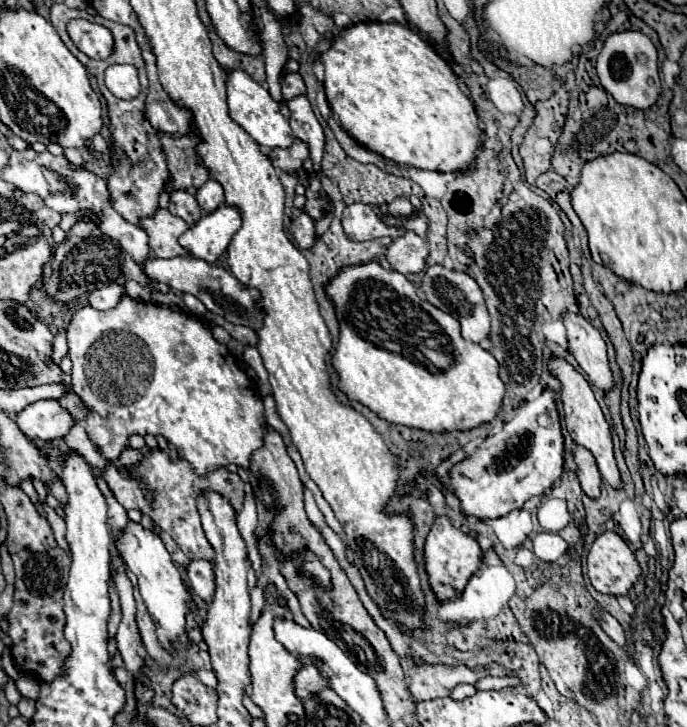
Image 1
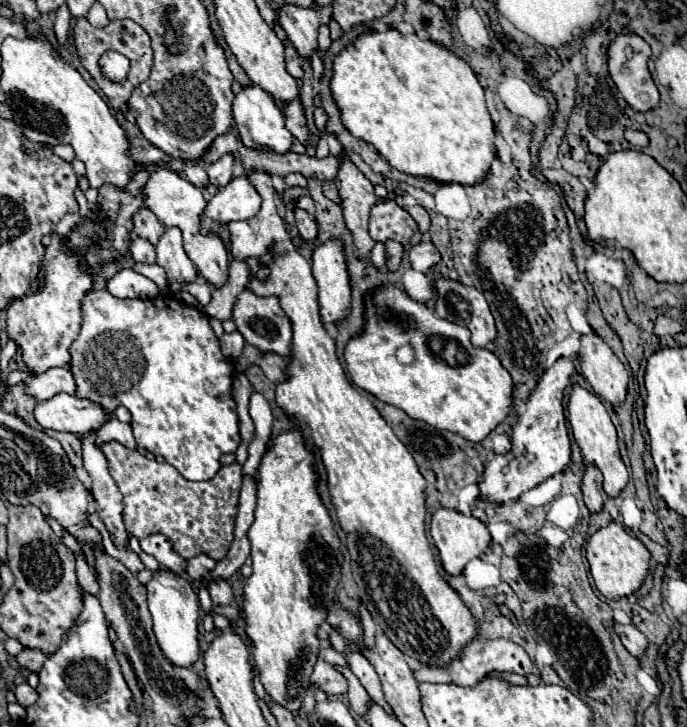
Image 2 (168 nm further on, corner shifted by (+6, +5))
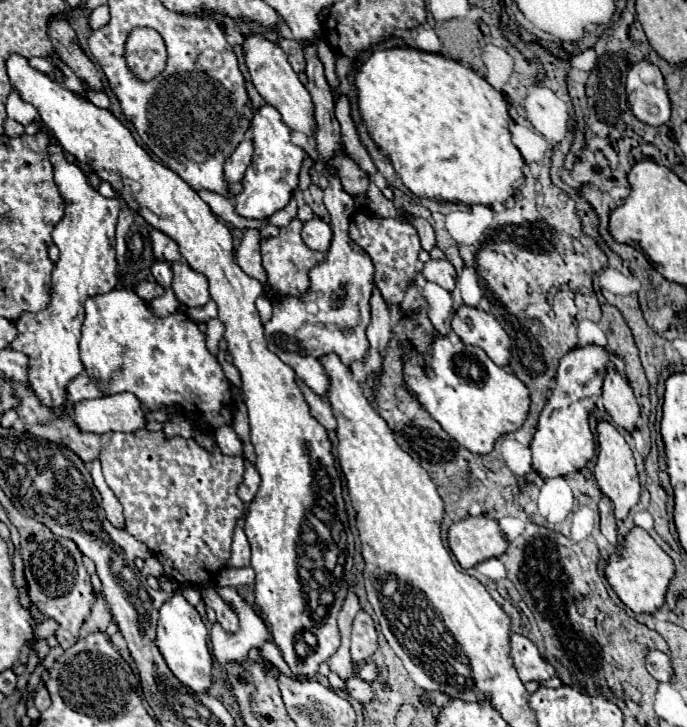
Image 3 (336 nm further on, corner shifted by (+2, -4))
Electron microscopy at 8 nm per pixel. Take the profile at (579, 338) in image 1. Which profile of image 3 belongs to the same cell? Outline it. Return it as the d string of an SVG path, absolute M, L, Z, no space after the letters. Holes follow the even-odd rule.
M608 370L604 378L602 404L612 416L612 420L616 422L616 426L622 426L626 432L632 432L636 428L640 406L628 382L614 370Z

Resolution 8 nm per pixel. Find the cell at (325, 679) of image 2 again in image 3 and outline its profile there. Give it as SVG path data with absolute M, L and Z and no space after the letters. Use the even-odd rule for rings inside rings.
M358 676L348 678L346 680L346 686L348 686L348 694L352 698L356 698L358 702L362 702L362 704L368 704L374 698L374 690L372 690L370 682L366 682L366 680L358 678Z

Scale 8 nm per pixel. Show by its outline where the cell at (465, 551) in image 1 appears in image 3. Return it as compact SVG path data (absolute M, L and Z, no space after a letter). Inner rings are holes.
M484 514L452 524L448 530L448 544L462 568L472 568L482 560L502 556L508 548L508 540L498 522Z

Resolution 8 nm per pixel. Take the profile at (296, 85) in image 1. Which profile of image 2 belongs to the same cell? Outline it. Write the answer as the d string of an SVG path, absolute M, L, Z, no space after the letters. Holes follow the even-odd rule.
M292 45L286 49L286 71L288 71L294 79L302 79L302 77L304 77L302 63L300 63L300 55L298 55L298 51L296 51Z

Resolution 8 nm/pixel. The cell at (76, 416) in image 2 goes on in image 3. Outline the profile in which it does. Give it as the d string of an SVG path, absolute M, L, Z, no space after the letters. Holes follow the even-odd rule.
M130 392L82 400L74 406L74 422L84 432L136 432L148 424L148 412Z

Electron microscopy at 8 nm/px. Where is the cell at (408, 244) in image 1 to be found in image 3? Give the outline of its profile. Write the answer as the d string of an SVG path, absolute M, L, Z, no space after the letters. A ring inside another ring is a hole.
M430 260L430 262L426 262L422 274L428 282L436 282L436 284L440 284L442 288L446 288L450 292L454 290L456 270L448 260Z

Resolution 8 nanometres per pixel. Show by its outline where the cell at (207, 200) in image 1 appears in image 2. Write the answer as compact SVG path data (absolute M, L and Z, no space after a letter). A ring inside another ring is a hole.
M232 155L220 157L216 163L212 163L212 165L206 169L210 185L214 185L214 187L226 187L226 185L232 181L232 177L234 177L232 169L234 169L234 159L232 159Z

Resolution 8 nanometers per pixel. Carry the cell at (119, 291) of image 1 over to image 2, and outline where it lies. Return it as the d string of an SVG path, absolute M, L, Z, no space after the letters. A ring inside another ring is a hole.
M122 269L114 277L110 277L106 281L106 289L110 295L116 295L118 299L126 299L126 297L154 299L156 295L160 295L160 289L154 281L132 269Z

